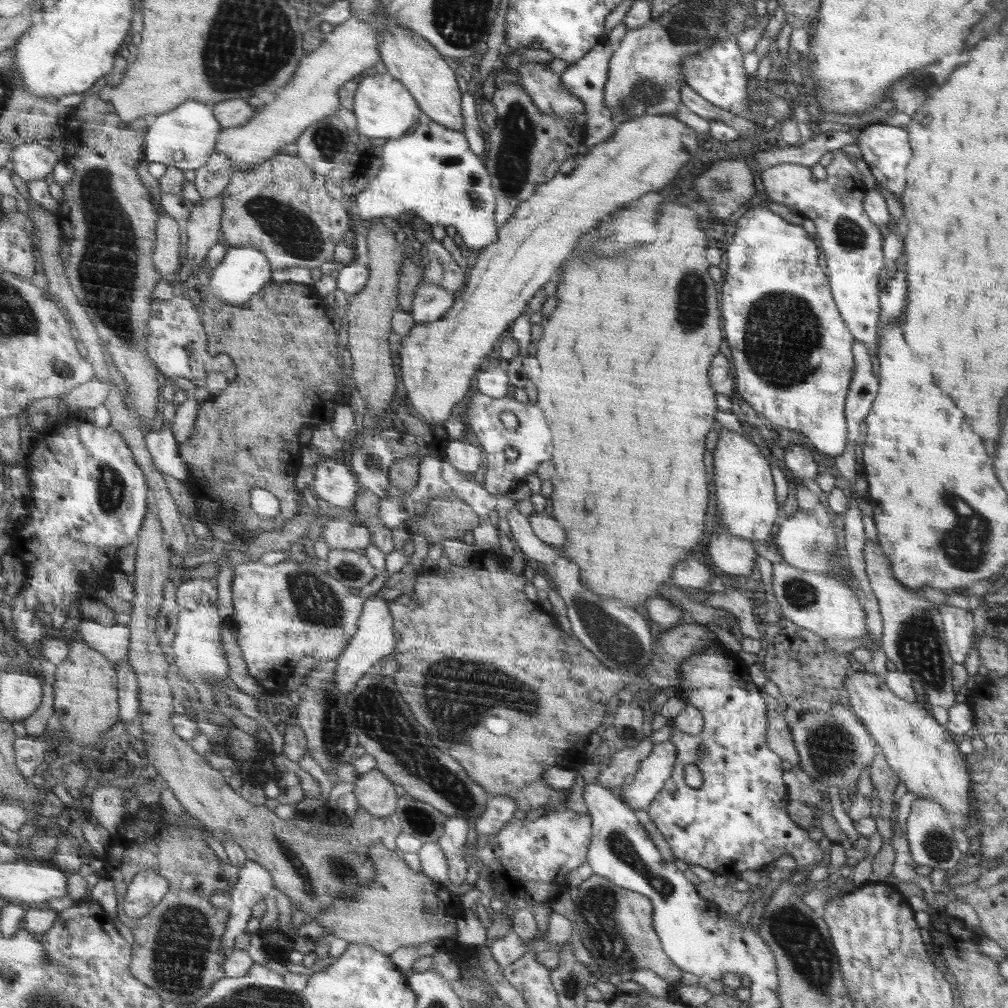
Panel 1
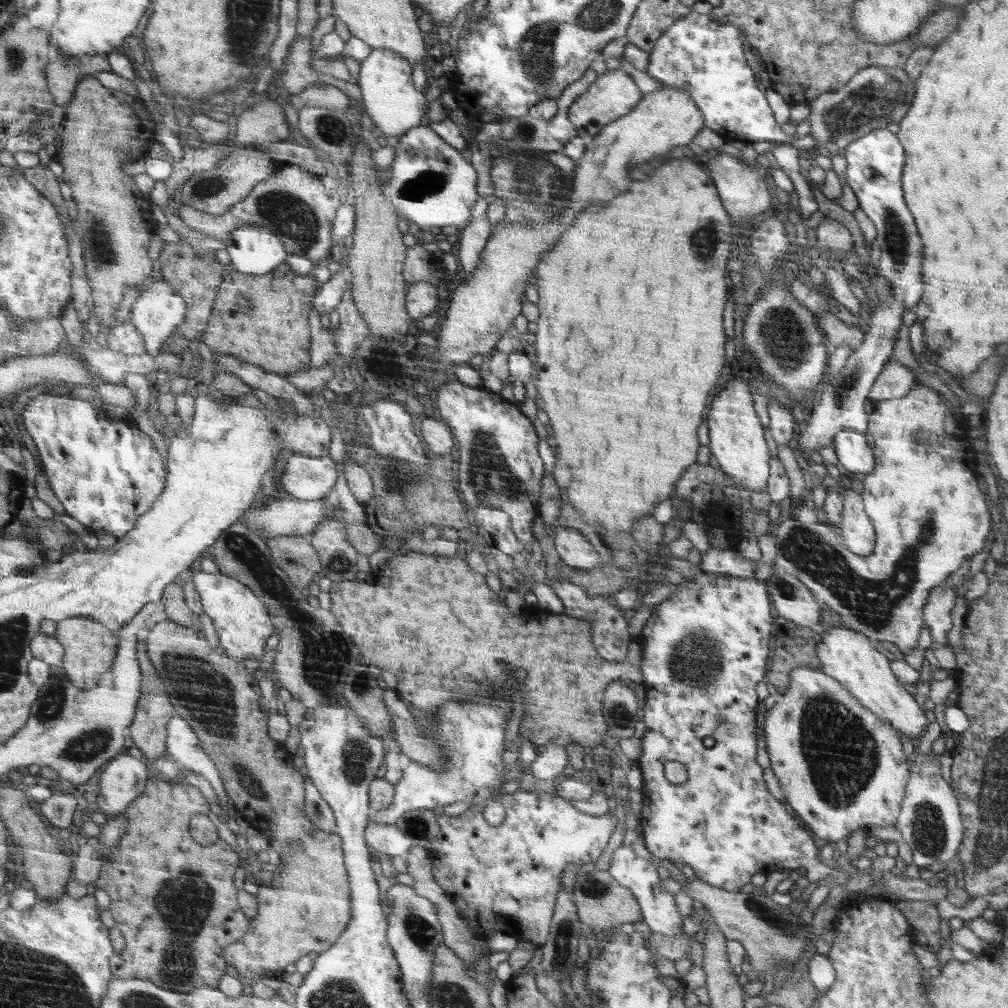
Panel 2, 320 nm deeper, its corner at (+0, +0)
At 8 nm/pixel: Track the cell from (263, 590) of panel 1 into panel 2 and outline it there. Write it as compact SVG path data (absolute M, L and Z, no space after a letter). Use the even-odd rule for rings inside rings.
M204 571L190 574L192 582L202 599L203 612L212 619L219 646L227 652L232 659L244 661L246 658L261 658L266 638L275 632L274 622L268 613L266 605L255 596L254 590L250 590L242 581L226 574L212 574Z

